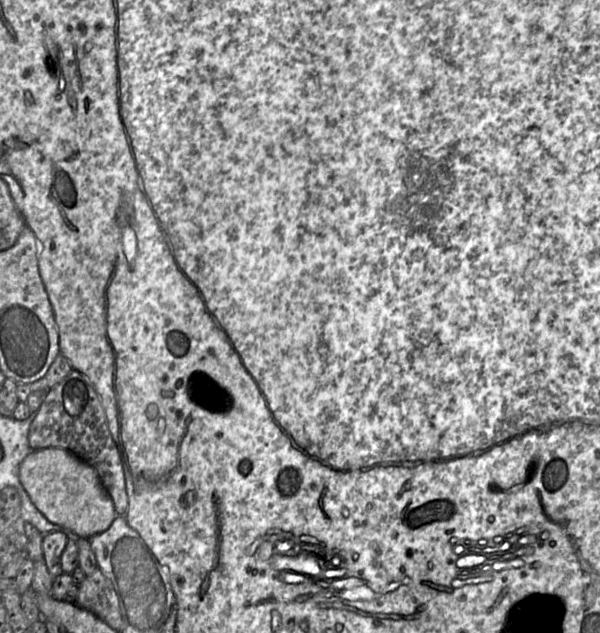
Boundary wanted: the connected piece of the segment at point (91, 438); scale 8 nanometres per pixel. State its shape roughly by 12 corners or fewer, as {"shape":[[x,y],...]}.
{"shape":[[72,369],[46,391],[31,450],[91,465],[125,516],[120,453],[99,395]]}

